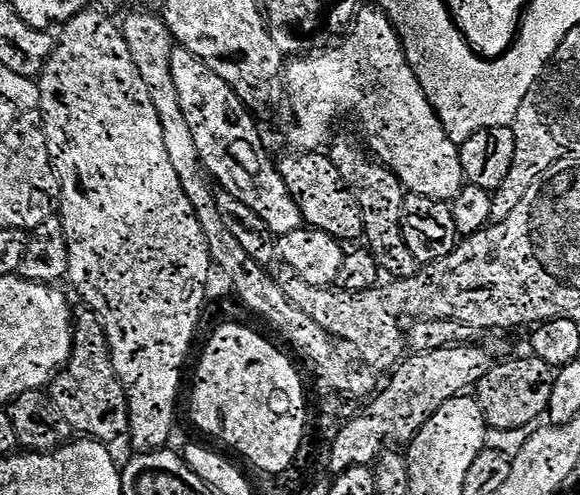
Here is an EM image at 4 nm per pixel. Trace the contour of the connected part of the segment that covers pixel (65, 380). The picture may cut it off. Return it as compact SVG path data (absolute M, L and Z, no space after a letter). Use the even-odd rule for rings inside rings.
M75 313L72 318L74 346L65 366L54 375L48 386L51 400L64 412L71 431L103 444L114 444L118 437L130 433L130 409L126 403L126 387L114 374L110 349L102 324L93 313Z

